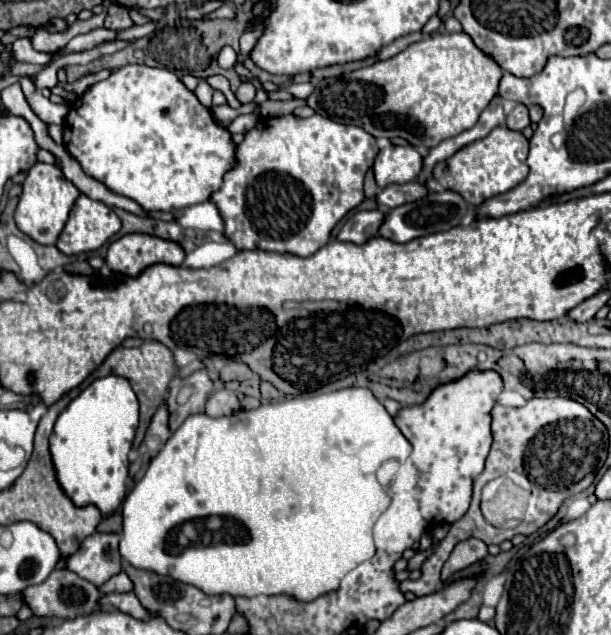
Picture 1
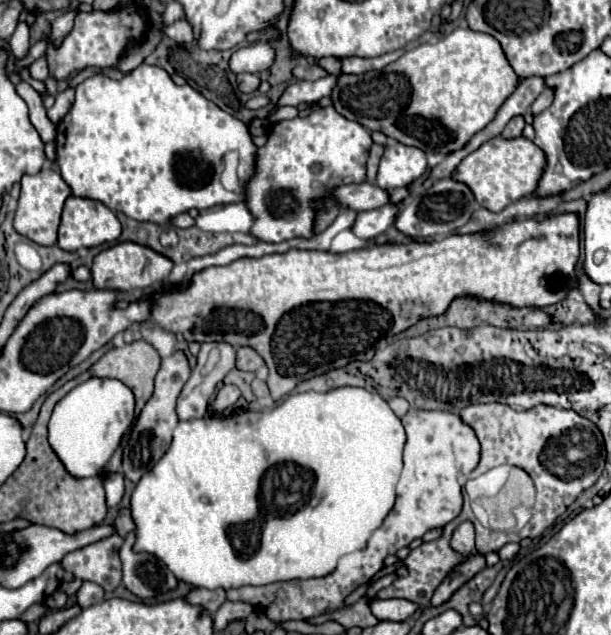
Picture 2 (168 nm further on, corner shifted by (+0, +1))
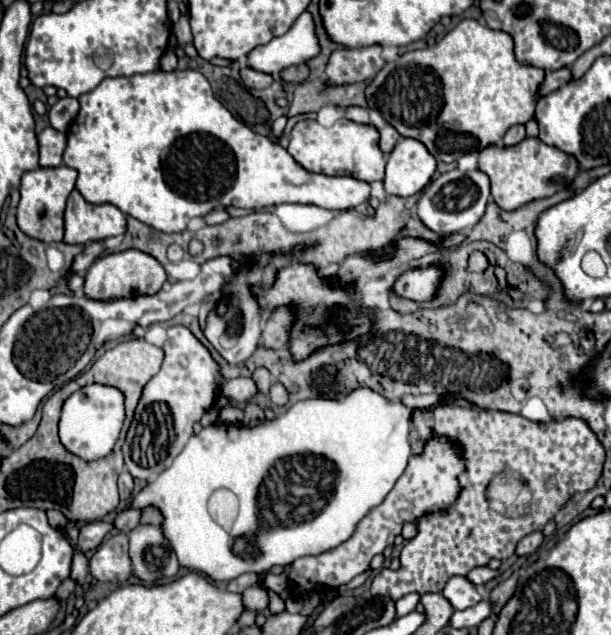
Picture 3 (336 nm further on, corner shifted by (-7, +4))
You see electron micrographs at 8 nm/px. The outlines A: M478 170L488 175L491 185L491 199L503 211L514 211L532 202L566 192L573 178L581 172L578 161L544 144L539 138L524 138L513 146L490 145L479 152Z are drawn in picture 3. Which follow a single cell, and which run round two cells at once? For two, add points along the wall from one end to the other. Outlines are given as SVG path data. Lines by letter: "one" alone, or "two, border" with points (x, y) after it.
A: one

